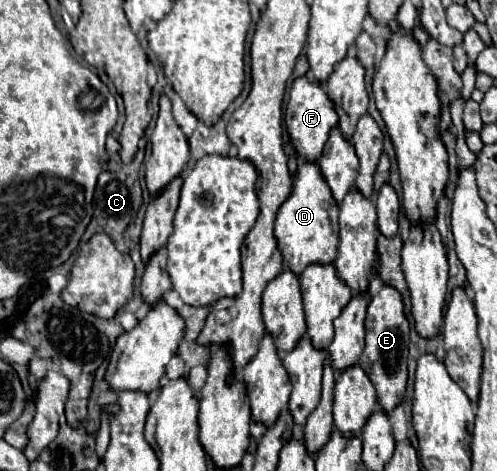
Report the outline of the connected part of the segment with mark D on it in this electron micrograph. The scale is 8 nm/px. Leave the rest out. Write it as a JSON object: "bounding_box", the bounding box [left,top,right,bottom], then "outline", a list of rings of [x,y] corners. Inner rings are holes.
{"bounding_box":[274,160,338,274],"outline":[[[306,160],[296,174],[288,200],[280,206],[274,226],[278,248],[294,274],[300,274],[308,264],[328,264],[336,258],[338,248],[338,202],[332,196],[328,182],[316,162]]]}

